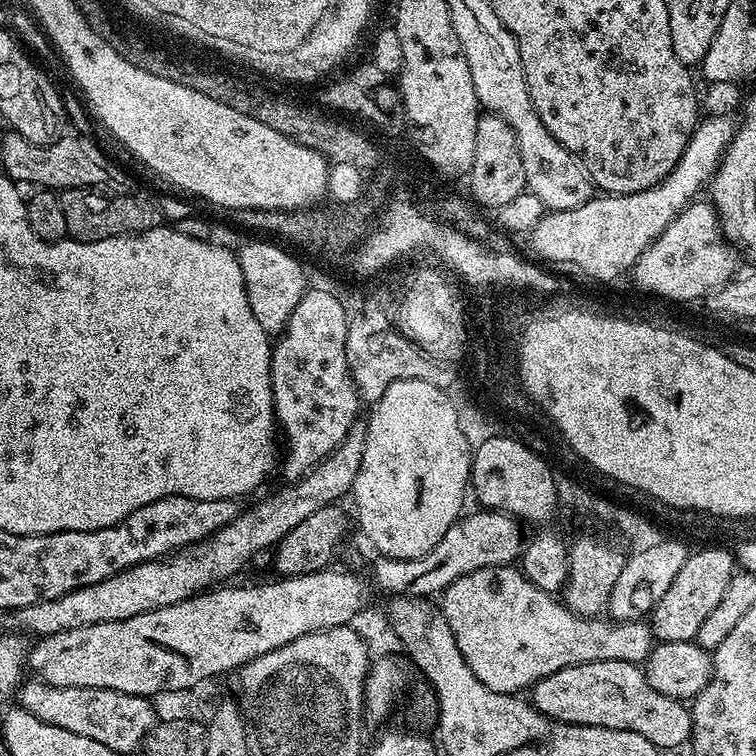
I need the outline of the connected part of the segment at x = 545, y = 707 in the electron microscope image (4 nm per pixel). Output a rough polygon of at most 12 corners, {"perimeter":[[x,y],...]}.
{"perimeter":[[595,660],[532,685],[563,724],[642,734],[661,750],[692,738],[689,705],[643,667]]}

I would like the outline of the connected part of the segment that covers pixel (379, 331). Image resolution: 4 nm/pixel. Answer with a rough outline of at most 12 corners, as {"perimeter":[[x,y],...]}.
{"perimeter":[[367,306],[348,317],[346,358],[368,402],[432,380],[431,357]]}

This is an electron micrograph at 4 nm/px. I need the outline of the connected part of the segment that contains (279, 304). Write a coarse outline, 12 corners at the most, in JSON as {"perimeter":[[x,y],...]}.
{"perimeter":[[238,248],[258,326],[283,332],[310,284],[286,249]]}

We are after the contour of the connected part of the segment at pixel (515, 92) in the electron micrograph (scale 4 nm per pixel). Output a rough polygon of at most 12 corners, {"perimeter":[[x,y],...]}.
{"perimeter":[[454,16],[476,103],[518,138],[524,187],[548,212],[594,195],[546,130],[518,46]]}

